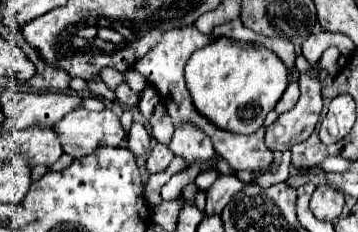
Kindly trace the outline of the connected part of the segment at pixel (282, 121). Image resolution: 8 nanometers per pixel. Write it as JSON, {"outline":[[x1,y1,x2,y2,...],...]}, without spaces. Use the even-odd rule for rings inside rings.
{"outline":[[301,74,299,78,301,98,293,110,281,114,271,126,267,126,265,142,271,150,285,150,293,144,307,140,321,114,321,84,313,74]]}

